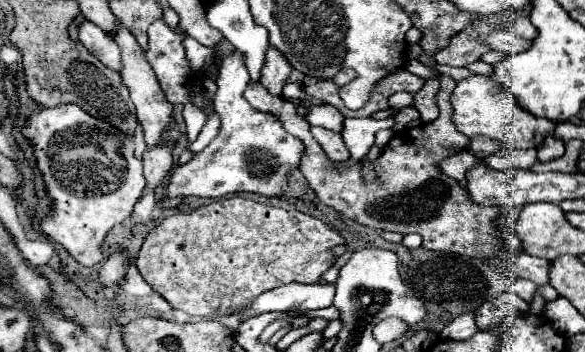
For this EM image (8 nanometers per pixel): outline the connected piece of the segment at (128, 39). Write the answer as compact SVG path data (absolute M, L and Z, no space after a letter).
M123 21L115 23L115 29L109 33L109 37L117 43L117 47L121 51L121 69L119 69L119 75L121 75L121 81L123 81L123 85L127 87L127 91L131 95L131 101L133 101L135 109L137 109L137 119L143 125L145 143L153 147L153 145L159 143L159 135L161 135L163 127L173 121L173 115L171 115L173 107L167 101L167 97L165 97L165 93L163 93L163 89L161 89L155 73L151 71L151 65L147 63L145 51L137 45L135 37L131 35L131 31L125 27Z

